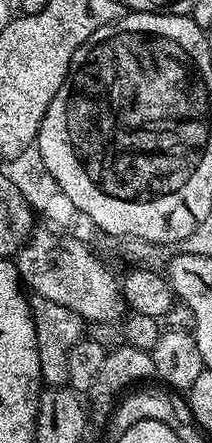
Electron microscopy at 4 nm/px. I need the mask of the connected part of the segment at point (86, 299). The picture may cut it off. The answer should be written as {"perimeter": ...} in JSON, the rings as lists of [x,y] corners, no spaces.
{"perimeter":[[[38,228],[16,254],[17,274],[21,276],[24,288],[43,299],[51,299],[51,303],[71,307],[71,311],[79,314],[86,323],[120,322],[126,316],[127,306],[118,274],[113,274],[79,238],[64,237],[61,234],[64,232],[45,228]]]}

